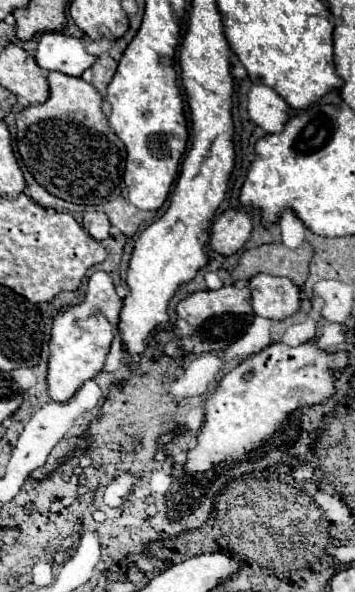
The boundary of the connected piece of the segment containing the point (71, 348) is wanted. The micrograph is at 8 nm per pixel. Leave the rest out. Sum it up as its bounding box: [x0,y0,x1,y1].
[48,271,122,401]

